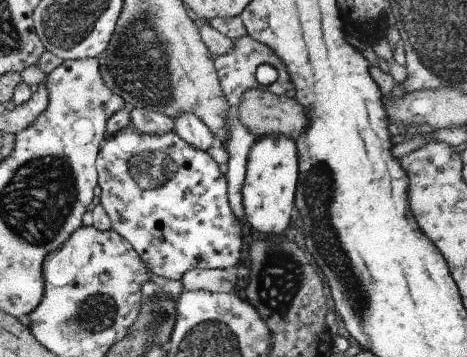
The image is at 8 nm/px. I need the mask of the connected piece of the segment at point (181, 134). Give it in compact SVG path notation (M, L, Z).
M179 113L176 117L172 118L174 122L174 132L179 138L182 138L188 145L194 146L196 149L207 151L212 147L214 136L194 114Z

